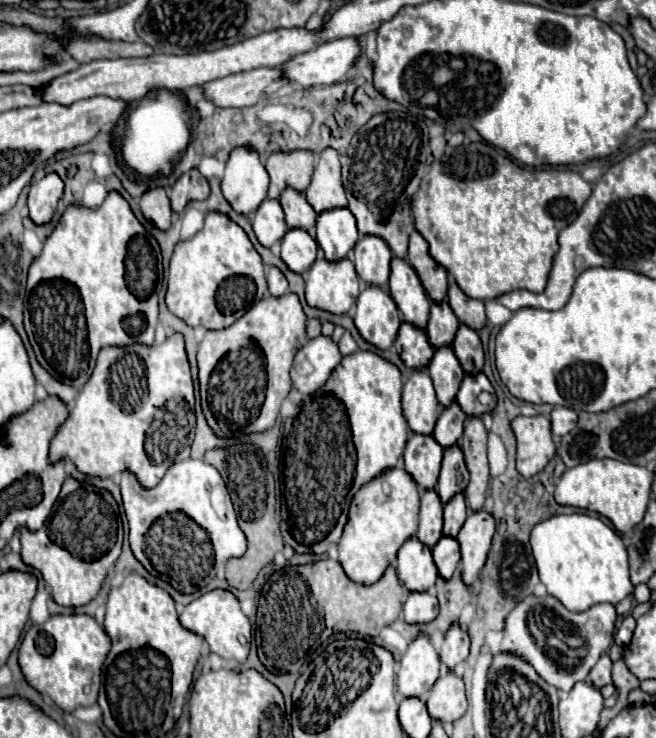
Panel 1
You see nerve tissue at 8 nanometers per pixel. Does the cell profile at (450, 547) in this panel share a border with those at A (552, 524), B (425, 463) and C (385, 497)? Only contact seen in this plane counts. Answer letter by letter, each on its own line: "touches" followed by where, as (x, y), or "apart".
A: apart
B: apart
C: apart

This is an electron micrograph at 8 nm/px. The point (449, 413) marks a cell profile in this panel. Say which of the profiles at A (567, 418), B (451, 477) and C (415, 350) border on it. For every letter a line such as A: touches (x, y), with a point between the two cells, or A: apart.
A: apart
B: touches (450, 446)
C: apart

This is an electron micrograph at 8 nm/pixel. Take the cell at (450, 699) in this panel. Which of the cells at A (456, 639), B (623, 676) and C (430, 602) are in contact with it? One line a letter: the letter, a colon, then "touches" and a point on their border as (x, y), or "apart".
A: touches (448, 670)
B: apart
C: apart

